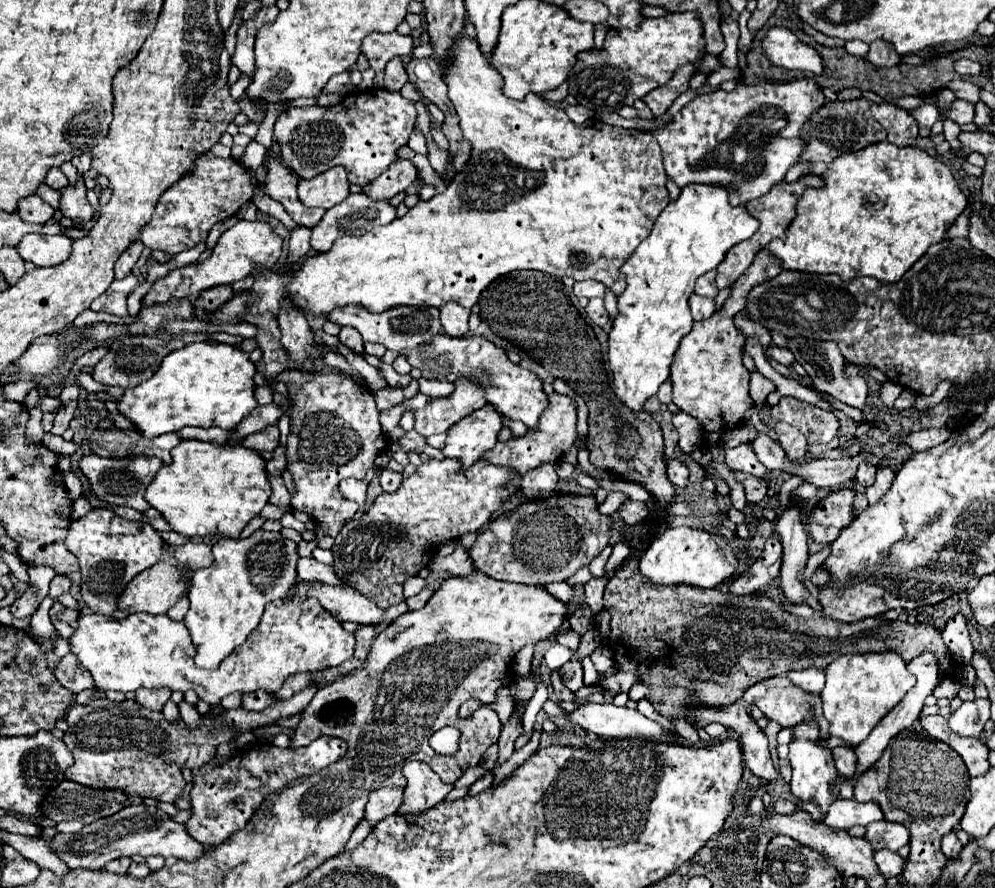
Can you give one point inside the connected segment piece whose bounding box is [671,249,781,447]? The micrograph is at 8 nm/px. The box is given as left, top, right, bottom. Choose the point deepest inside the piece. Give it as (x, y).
(710, 382)

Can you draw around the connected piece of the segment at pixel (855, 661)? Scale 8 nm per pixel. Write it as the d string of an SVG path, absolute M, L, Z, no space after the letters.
M895 651L885 653L851 653L835 659L827 669L827 683L821 691L823 713L831 725L831 735L847 743L863 743L873 727L903 699L913 687L913 675Z

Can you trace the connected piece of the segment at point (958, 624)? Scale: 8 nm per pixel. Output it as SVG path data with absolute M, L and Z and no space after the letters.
M955 615L945 629L941 631L945 645L949 647L949 653L953 655L953 659L961 665L961 677L959 683L961 685L973 685L977 675L975 669L971 665L971 657L973 657L973 647L969 641L969 633L967 633L967 625L965 625L965 617L963 615Z

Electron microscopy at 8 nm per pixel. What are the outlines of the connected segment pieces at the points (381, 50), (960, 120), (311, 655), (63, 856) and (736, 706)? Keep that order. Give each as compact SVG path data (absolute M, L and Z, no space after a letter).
M371 33L365 37L361 51L367 55L369 65L375 71L383 71L387 61L397 55L409 55L413 49L413 39L409 35L393 33Z
M955 99L951 109L941 109L939 111L939 119L951 119L953 123L957 125L963 125L963 123L971 123L973 121L973 103L969 101L961 101L961 99Z
M297 597L293 601L271 601L265 607L261 623L249 635L249 641L225 657L213 671L195 667L195 647L185 623L171 621L167 615L133 613L125 619L95 613L81 615L79 627L69 637L69 647L77 657L77 665L93 675L95 687L101 691L115 689L127 693L139 687L167 687L171 691L193 689L201 701L215 707L229 693L251 693L255 689L273 693L289 675L341 665L353 657L355 637L347 633L335 617L323 611L315 599Z
M131 805L117 811L111 817L85 825L79 833L57 833L51 839L51 849L57 857L69 867L89 867L89 869L103 869L105 863L117 857L149 857L149 855L163 855L163 857L177 857L183 861L195 861L203 855L205 847L193 841L185 831L185 825L173 823L167 813L159 811L157 807L143 807Z
M737 701L737 703L733 703L731 707L725 707L725 709L691 707L687 715L695 717L699 727L705 727L711 721L717 721L725 727L731 727L739 735L739 741L743 743L745 763L751 769L751 773L755 777L767 781L767 783L773 783L779 777L777 769L771 763L771 755L769 755L769 749L767 749L767 737L757 727L757 723L747 715L743 701Z

